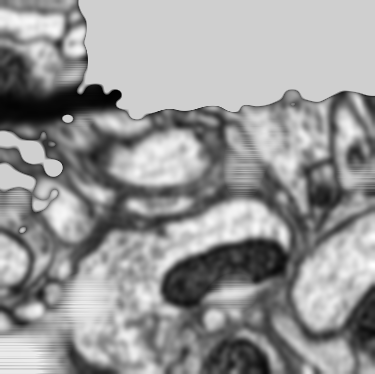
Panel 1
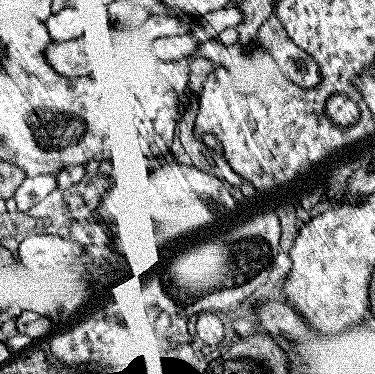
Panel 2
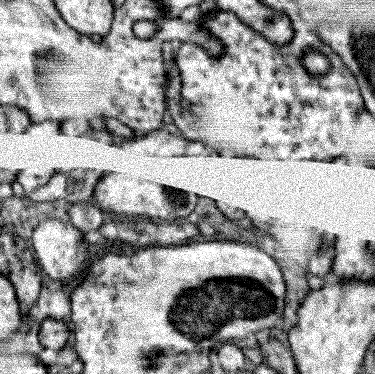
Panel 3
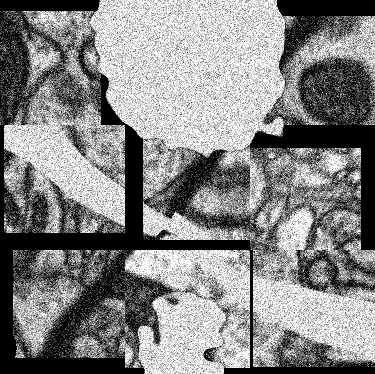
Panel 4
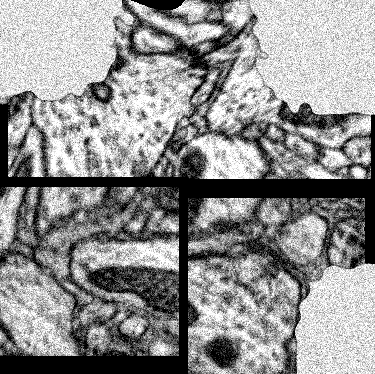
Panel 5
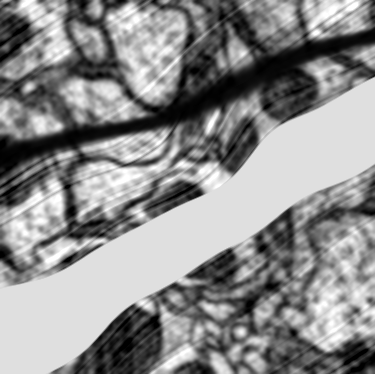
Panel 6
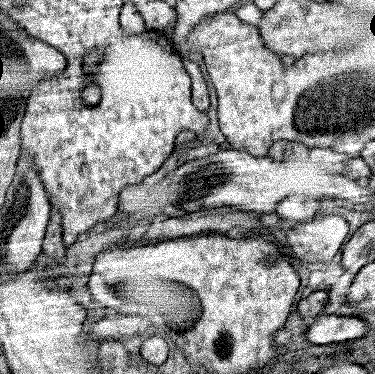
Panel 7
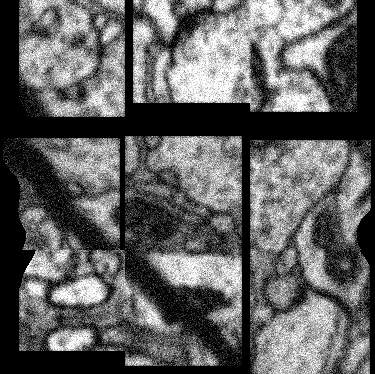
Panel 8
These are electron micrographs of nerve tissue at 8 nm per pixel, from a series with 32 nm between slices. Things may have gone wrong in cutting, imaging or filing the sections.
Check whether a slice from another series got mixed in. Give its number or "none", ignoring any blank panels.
6

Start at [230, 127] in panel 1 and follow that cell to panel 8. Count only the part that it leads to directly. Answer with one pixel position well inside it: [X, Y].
[221, 223]

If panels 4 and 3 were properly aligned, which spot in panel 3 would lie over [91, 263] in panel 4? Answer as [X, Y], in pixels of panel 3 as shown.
[297, 271]

